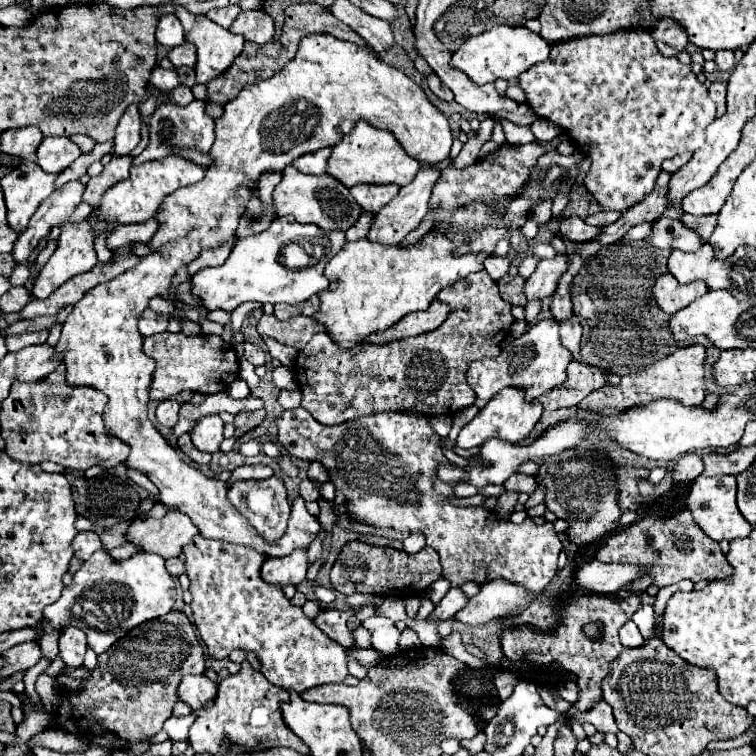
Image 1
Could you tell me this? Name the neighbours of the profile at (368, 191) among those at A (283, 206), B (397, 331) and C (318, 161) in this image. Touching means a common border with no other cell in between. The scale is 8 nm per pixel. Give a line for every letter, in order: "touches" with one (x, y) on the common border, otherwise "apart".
A: touches (354, 199)
B: apart
C: apart

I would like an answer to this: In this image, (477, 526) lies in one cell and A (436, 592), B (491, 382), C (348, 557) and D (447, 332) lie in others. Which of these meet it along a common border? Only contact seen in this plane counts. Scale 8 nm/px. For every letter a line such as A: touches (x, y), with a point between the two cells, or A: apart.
A: touches (448, 579)
B: apart
C: touches (438, 556)
D: touches (346, 421)

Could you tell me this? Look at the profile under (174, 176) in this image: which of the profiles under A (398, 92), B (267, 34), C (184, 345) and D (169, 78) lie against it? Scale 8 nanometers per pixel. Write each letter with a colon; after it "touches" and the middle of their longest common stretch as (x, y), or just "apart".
A: touches (179, 188)
B: apart
C: apart
D: apart

